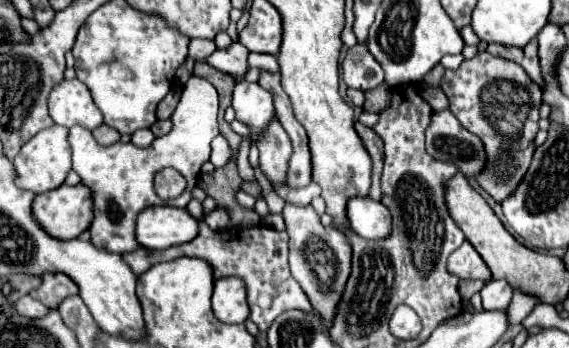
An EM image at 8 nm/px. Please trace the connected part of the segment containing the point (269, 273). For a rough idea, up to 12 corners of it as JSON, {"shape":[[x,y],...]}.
{"shape":[[267,226],[201,234],[165,252],[123,256],[137,276],[195,256],[215,278],[241,276],[251,320],[311,308],[289,272],[287,232]]}

